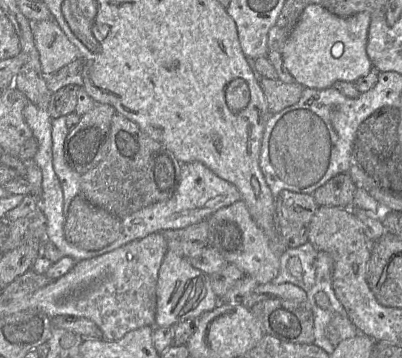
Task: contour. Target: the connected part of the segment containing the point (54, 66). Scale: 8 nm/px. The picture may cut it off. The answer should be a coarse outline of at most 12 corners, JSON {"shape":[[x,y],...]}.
{"shape":[[53,18],[33,23],[44,75],[80,57]]}

